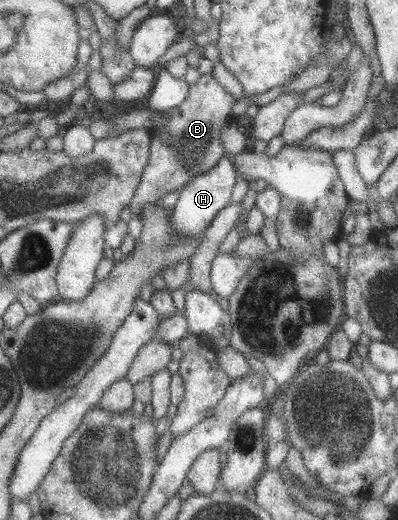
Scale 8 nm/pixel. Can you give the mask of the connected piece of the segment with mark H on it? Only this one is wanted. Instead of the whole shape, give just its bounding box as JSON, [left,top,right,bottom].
[171,155,241,237]

